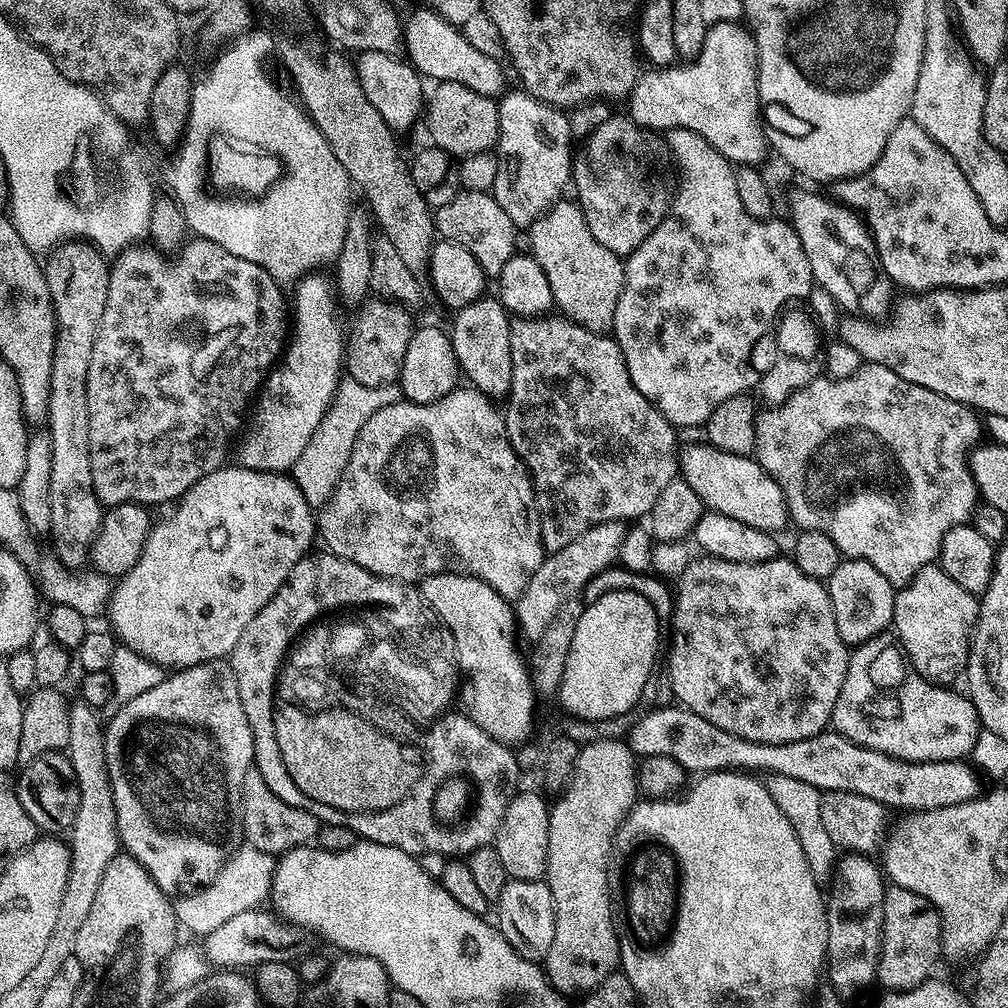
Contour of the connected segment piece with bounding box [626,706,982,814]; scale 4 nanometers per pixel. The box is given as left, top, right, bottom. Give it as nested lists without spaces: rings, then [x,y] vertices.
[[[675,707],[656,708],[633,726],[632,733],[626,736],[626,743],[637,757],[674,758],[674,762],[681,764],[688,774],[749,770],[786,775],[809,783],[821,793],[862,794],[862,798],[874,798],[874,802],[884,805],[885,809],[902,808],[900,810],[906,814],[975,800],[982,792],[980,780],[976,777],[977,769],[963,759],[899,760],[850,742],[850,738],[835,730],[825,730],[814,734],[814,738],[785,744],[750,742],[738,738],[738,734],[730,734],[730,730],[722,730],[722,726],[714,726],[714,722],[706,722],[706,718],[698,718],[698,714],[689,708]]]

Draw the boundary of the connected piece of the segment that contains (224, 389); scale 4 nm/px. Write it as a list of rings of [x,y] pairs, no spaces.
[[[207,238],[190,240],[179,251],[172,254],[177,256],[165,254],[155,246],[147,246],[148,248],[128,246],[110,264],[106,308],[102,310],[102,318],[96,327],[94,346],[90,350],[90,364],[86,370],[90,474],[96,496],[104,506],[113,504],[153,506],[152,504],[164,504],[167,500],[176,502],[203,476],[221,467],[225,463],[224,455],[228,452],[228,443],[231,442],[232,435],[236,431],[236,435],[241,431],[242,421],[250,408],[250,401],[257,395],[258,389],[277,363],[286,344],[290,316],[289,313],[288,316],[284,313],[284,296],[280,293],[281,285],[278,281],[262,266],[255,265],[254,262],[244,258],[238,258],[238,254],[232,254],[230,250],[223,249],[222,246],[210,242]]]

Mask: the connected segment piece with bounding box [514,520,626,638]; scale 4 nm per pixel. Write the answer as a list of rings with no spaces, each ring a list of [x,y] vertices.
[[[621,521],[602,522],[586,529],[582,535],[574,538],[574,542],[562,546],[562,550],[545,555],[534,578],[530,578],[526,590],[519,600],[515,601],[514,619],[519,631],[523,635],[525,632],[529,638],[541,636],[561,602],[579,597],[590,578],[617,563],[625,531],[625,525]]]

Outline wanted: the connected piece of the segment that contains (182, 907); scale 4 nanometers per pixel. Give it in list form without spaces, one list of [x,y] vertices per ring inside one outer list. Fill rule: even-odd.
[[[243,845],[225,861],[215,879],[197,892],[179,897],[174,904],[177,923],[203,938],[222,926],[229,918],[255,909],[263,897],[271,891],[272,875],[275,872],[275,857],[252,845]]]

